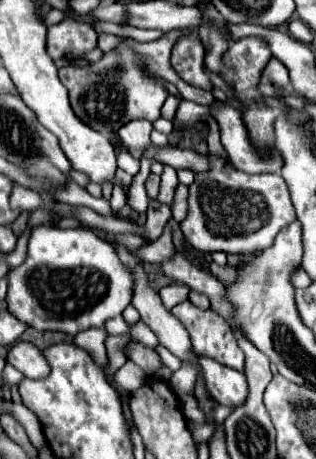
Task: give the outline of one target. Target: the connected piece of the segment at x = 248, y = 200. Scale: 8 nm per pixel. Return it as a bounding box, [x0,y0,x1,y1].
[181,157,295,255]

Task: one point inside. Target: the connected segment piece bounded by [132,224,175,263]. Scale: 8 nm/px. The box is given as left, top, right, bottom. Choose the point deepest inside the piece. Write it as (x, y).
(163, 249)

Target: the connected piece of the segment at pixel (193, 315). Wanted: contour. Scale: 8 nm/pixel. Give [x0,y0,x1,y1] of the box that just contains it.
[171,301,245,371]

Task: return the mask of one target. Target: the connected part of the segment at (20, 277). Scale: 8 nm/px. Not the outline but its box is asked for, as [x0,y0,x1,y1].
[7,227,133,335]

